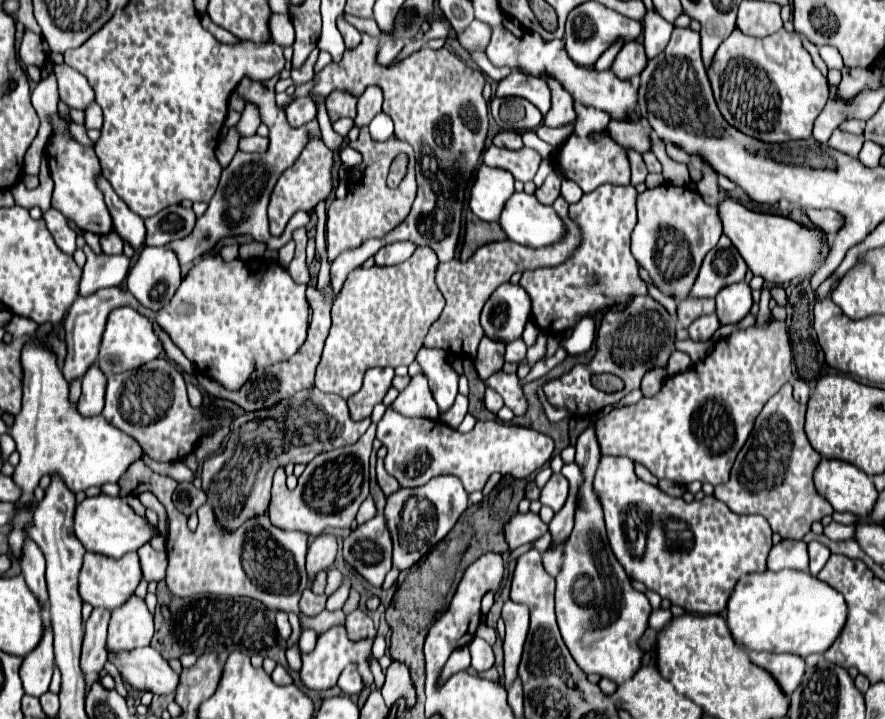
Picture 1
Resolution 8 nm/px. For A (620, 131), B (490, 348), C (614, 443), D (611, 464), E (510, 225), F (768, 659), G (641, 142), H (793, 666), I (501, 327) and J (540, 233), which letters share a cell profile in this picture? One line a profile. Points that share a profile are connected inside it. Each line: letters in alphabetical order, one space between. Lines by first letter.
A G
B
C
D
E J
F H
I

